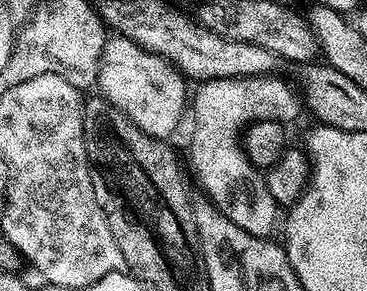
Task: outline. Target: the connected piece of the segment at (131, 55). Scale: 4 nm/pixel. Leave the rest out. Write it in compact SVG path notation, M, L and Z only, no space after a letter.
M118 35L112 36L103 44L103 54L99 59L99 73L97 76L97 89L113 108L119 109L129 118L133 125L136 125L145 135L160 139L170 138L170 133L179 125L179 120L184 120L185 106L189 101L189 89L185 86L185 78L175 66L168 64L163 57L155 53L145 51L127 37Z

